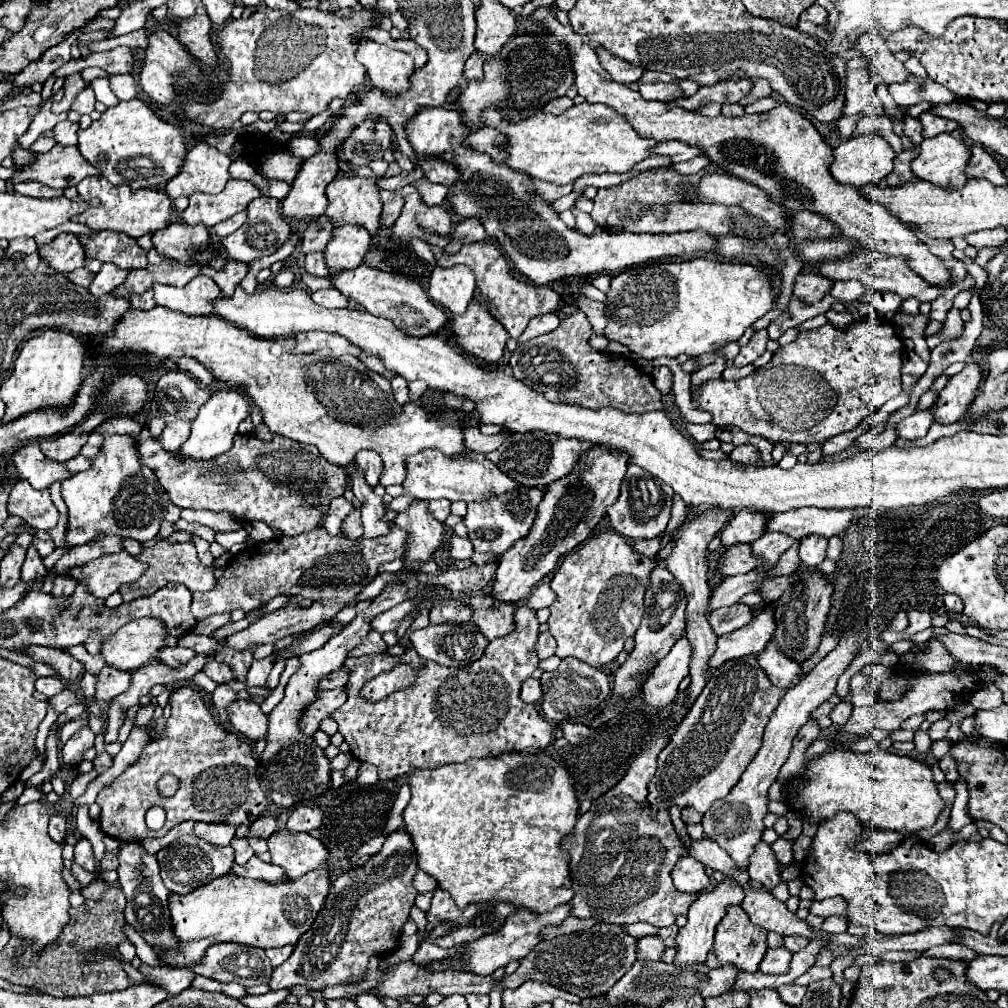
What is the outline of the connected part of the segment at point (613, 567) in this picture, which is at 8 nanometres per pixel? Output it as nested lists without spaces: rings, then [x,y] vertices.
[[[617,532],[597,534],[597,536],[581,542],[571,554],[567,554],[551,580],[551,588],[557,592],[557,602],[549,608],[551,616],[549,616],[547,624],[549,624],[549,632],[557,640],[555,654],[559,658],[571,656],[571,658],[583,660],[595,668],[601,668],[607,662],[615,660],[619,656],[619,652],[623,650],[625,638],[635,636],[635,632],[639,628],[639,622],[643,618],[645,588],[649,584],[649,576],[655,566],[657,566],[655,558],[637,556],[637,552],[633,552],[631,544]]]

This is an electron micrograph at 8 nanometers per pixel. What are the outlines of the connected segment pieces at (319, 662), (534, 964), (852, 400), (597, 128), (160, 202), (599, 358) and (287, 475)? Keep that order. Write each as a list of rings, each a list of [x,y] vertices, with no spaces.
[[[393,582],[389,584],[381,596],[377,596],[367,610],[363,610],[361,614],[355,616],[355,620],[351,624],[347,624],[343,628],[343,632],[339,632],[337,636],[333,636],[323,648],[313,650],[305,656],[301,656],[301,668],[289,678],[287,686],[285,686],[285,696],[283,700],[273,708],[273,712],[269,714],[269,728],[267,728],[267,746],[259,758],[259,766],[257,766],[257,776],[261,782],[261,788],[265,790],[265,794],[277,804],[277,806],[295,806],[301,802],[307,802],[315,796],[319,796],[325,788],[331,786],[329,774],[331,774],[331,766],[329,766],[329,758],[323,756],[323,750],[313,742],[313,738],[301,734],[299,730],[299,718],[305,706],[309,706],[315,700],[317,694],[317,684],[323,676],[327,676],[333,670],[343,668],[343,662],[347,658],[347,652],[353,650],[357,644],[361,644],[361,640],[367,636],[367,632],[371,630],[371,620],[397,606],[403,600],[415,600],[419,594],[419,590],[407,590],[405,584],[401,582]]]
[[[597,924],[583,932],[569,936],[557,936],[553,940],[543,940],[529,956],[519,962],[519,968],[511,976],[503,976],[503,988],[519,988],[527,980],[547,982],[557,988],[563,988],[575,996],[589,998],[599,996],[611,990],[615,982],[633,966],[637,938],[629,936],[617,924]]]
[[[867,316],[849,324],[849,328],[835,328],[827,322],[817,330],[803,330],[795,342],[781,346],[769,364],[741,380],[729,382],[717,378],[703,382],[697,388],[695,408],[711,412],[711,424],[717,428],[737,426],[747,434],[763,436],[771,442],[823,444],[831,436],[857,428],[865,418],[901,392],[903,356],[903,342],[899,340],[895,326],[887,320]]]
[[[583,102],[565,110],[563,114],[533,114],[519,122],[509,122],[501,116],[499,108],[487,108],[481,114],[481,122],[487,128],[499,130],[507,144],[505,164],[517,172],[525,172],[531,178],[569,184],[581,174],[603,174],[603,172],[629,172],[637,162],[649,158],[649,148],[657,142],[641,138],[623,116],[617,116],[609,106]]]
[[[89,176],[89,178],[81,180],[77,184],[77,192],[85,202],[91,202],[93,198],[99,200],[97,206],[89,206],[83,214],[73,218],[73,222],[85,224],[87,228],[91,228],[95,232],[113,230],[113,232],[123,232],[131,238],[139,238],[147,232],[155,232],[155,230],[169,226],[173,220],[173,206],[171,206],[171,200],[165,192],[157,192],[151,188],[141,188],[141,190],[133,192],[125,184],[113,186],[105,178],[99,178],[99,176]]]
[[[573,312],[561,320],[559,328],[519,344],[511,354],[509,366],[513,376],[525,386],[541,392],[547,400],[561,404],[581,404],[583,408],[617,408],[621,412],[651,412],[663,410],[661,392],[653,386],[649,374],[641,372],[635,364],[623,362],[617,366],[615,356],[601,354],[589,346],[591,324],[583,312]]]
[[[237,434],[229,452],[207,462],[181,462],[173,452],[163,450],[155,438],[139,442],[137,452],[141,464],[153,468],[159,484],[175,506],[213,512],[225,510],[243,522],[263,520],[285,536],[297,536],[317,528],[329,510],[329,502],[343,496],[347,488],[347,474],[341,466],[329,464],[319,456],[317,448],[285,436],[275,436],[265,442],[253,434]]]

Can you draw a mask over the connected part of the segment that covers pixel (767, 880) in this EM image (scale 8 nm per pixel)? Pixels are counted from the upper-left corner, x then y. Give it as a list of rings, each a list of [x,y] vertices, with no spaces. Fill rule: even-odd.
[[[763,840],[757,844],[757,848],[753,850],[753,854],[749,856],[747,872],[749,872],[751,880],[761,882],[767,892],[771,892],[771,888],[781,880],[779,870],[777,870],[775,854],[773,854],[771,846],[765,844]]]

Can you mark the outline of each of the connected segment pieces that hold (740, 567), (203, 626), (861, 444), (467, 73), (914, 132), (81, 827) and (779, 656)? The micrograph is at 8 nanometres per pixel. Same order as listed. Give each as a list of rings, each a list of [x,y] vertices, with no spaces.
[[[737,544],[737,546],[731,546],[723,554],[717,570],[723,576],[735,576],[735,574],[745,574],[745,572],[753,570],[757,564],[761,564],[761,560],[757,560],[751,554],[751,546],[749,544]]]
[[[225,612],[225,614],[217,614],[217,616],[209,616],[209,618],[205,618],[205,620],[197,620],[197,624],[193,626],[193,632],[191,634],[211,634],[211,632],[215,632],[217,628],[221,628],[221,626],[225,626],[227,622],[231,622],[231,614],[229,612]]]
[[[911,404],[901,408],[899,412],[893,412],[891,418],[887,420],[887,428],[881,434],[867,430],[863,436],[859,436],[855,440],[855,448],[859,448],[859,450],[883,450],[883,448],[893,446],[893,442],[895,442],[895,424],[901,422],[905,416],[911,416],[913,412],[915,412],[915,406],[911,406]]]
[[[473,52],[465,62],[463,78],[465,82],[469,82],[469,80],[481,80],[481,76],[483,76],[483,56],[479,52]]]
[[[905,114],[905,136],[911,138],[913,144],[919,144],[923,140],[921,136],[921,122],[909,114]]]
[[[79,806],[76,815],[76,826],[80,834],[87,838],[93,847],[94,858],[97,864],[96,872],[100,875],[100,860],[105,854],[105,845],[103,843],[104,834],[99,825],[93,823],[89,816],[89,806]]]
[[[771,640],[765,646],[765,650],[759,654],[759,666],[765,670],[771,684],[777,688],[783,688],[783,690],[793,682],[793,678],[799,672],[799,664],[795,660],[791,660],[789,656],[785,656],[777,648],[775,640]]]

